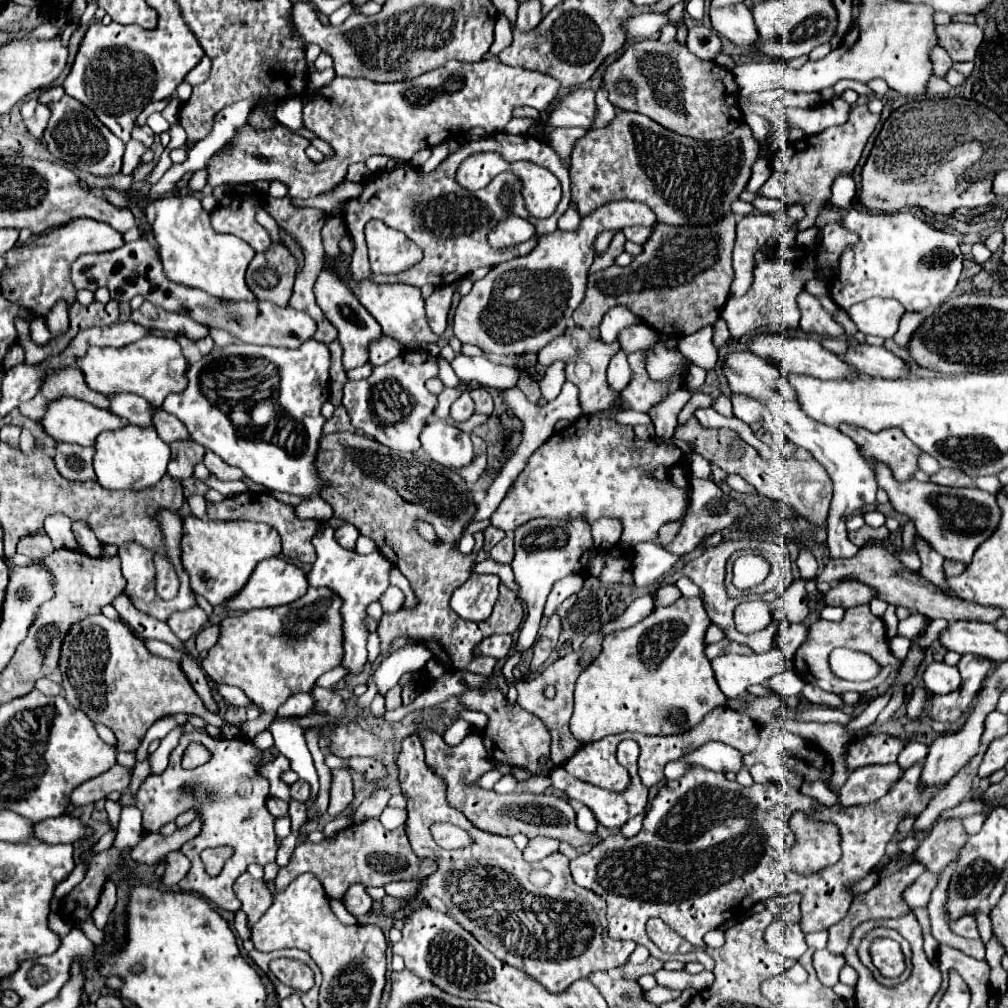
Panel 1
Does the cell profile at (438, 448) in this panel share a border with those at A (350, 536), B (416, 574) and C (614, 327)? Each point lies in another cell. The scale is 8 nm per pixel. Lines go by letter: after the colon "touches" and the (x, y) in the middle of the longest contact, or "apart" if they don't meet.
A: apart
B: touches (437, 462)
C: apart

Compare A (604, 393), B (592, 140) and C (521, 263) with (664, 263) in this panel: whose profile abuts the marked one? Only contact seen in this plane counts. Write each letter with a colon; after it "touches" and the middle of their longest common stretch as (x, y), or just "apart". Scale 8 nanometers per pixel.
A: touches (580, 327)
B: touches (692, 224)
C: touches (582, 301)

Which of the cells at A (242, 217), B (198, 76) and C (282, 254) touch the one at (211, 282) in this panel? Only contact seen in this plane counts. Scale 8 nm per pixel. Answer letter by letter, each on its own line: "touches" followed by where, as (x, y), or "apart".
A: touches (232, 234)
B: apart
C: touches (245, 278)

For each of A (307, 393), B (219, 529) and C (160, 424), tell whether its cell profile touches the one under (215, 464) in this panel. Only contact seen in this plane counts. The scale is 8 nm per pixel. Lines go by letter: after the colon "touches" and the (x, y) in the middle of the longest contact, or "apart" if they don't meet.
A: touches (225, 461)
B: apart
C: apart

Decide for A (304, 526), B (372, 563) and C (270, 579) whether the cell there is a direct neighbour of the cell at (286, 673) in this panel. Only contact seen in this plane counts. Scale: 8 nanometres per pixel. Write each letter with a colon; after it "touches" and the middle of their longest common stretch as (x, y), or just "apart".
A: apart
B: touches (338, 614)
C: touches (277, 605)

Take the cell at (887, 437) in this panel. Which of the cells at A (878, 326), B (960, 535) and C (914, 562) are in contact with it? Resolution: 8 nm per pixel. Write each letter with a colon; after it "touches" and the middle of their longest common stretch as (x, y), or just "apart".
A: apart
B: touches (889, 469)
C: apart

